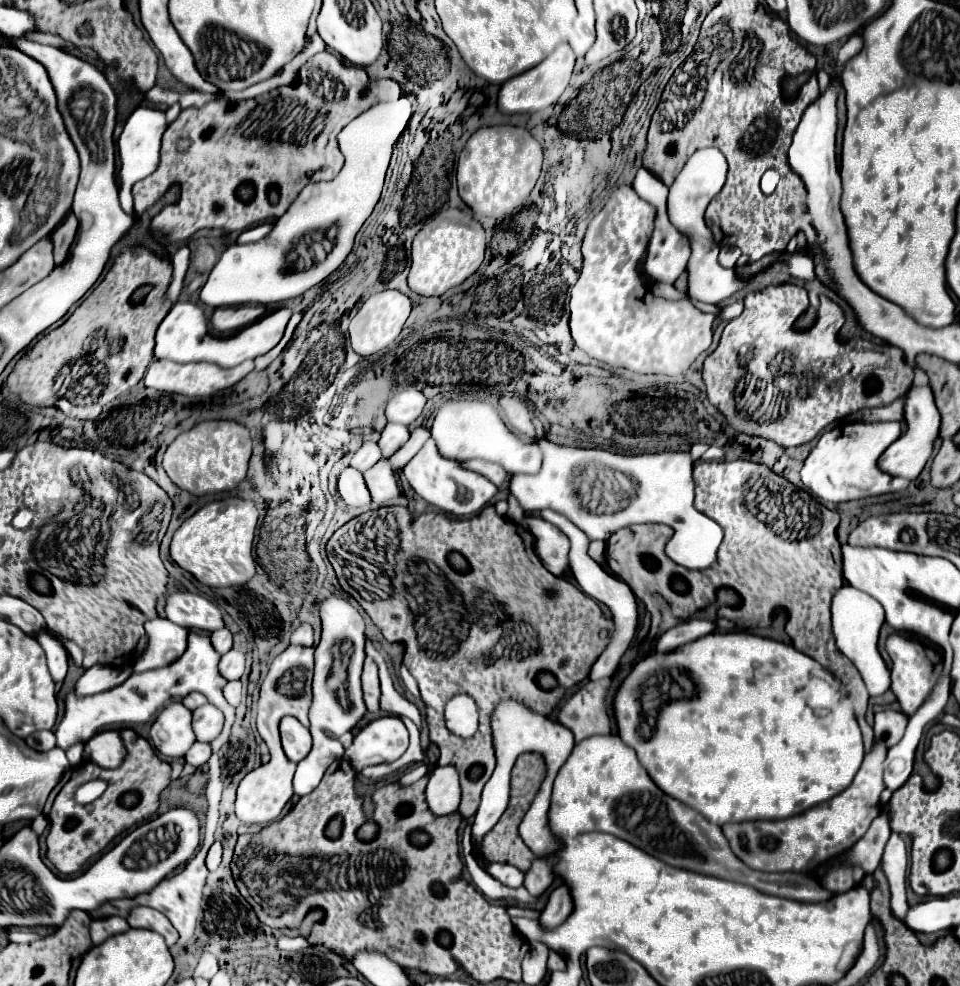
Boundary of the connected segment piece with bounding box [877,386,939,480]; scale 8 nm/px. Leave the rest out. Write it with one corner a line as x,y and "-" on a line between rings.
911,386
909,394
905,398
904,419
907,432
895,440
881,456
879,456
879,468
891,476
901,476
907,480
915,480
921,470
925,468
931,452
933,452
933,440
939,434
939,410
935,406
933,390
929,386

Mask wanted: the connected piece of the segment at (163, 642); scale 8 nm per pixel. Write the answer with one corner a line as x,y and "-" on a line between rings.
153,618
145,622
147,654
143,652
135,662
135,672
163,668
175,662
187,648
187,630
169,622
167,618

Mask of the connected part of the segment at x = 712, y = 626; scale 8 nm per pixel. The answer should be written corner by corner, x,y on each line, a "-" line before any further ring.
693,618
693,620
681,622
657,638
657,652
663,652
663,654
673,652
679,646
685,646
689,642
695,642
695,640
715,634
715,632
717,632
717,624
709,622
709,620

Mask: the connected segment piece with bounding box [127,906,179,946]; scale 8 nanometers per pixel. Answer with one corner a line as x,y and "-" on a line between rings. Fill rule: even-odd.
147,906
133,908
127,922
131,924
131,928
145,928
145,930
159,932
161,936
165,936
169,946
177,944
177,940
179,940
179,932
173,928
173,924
167,920
167,916
153,908
147,908

